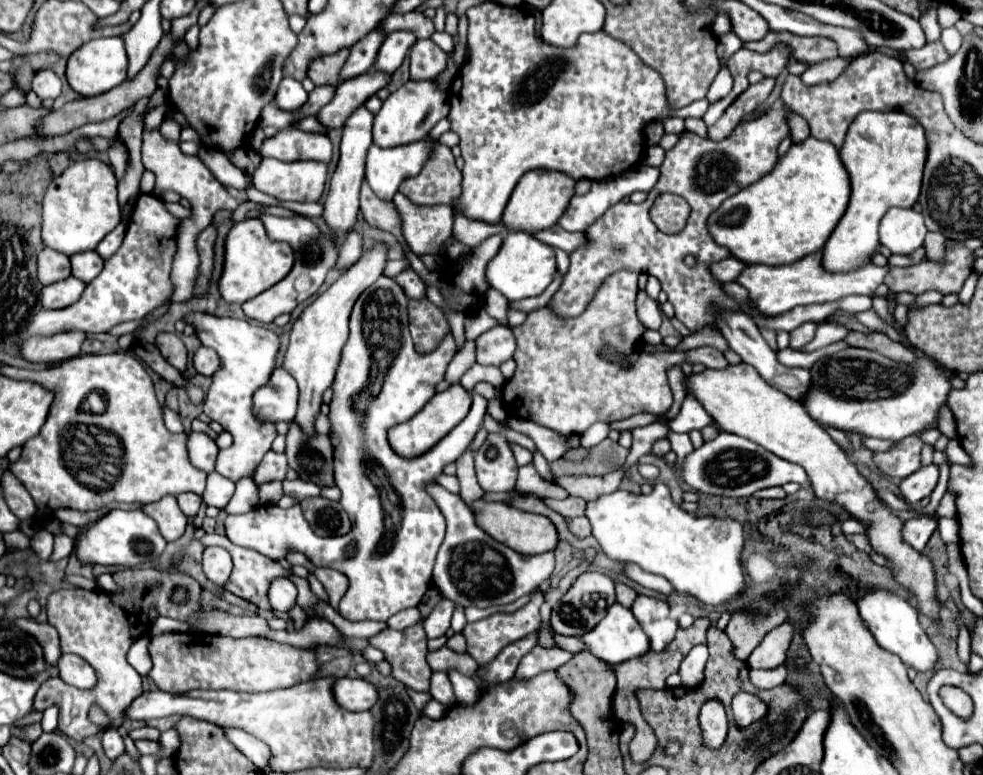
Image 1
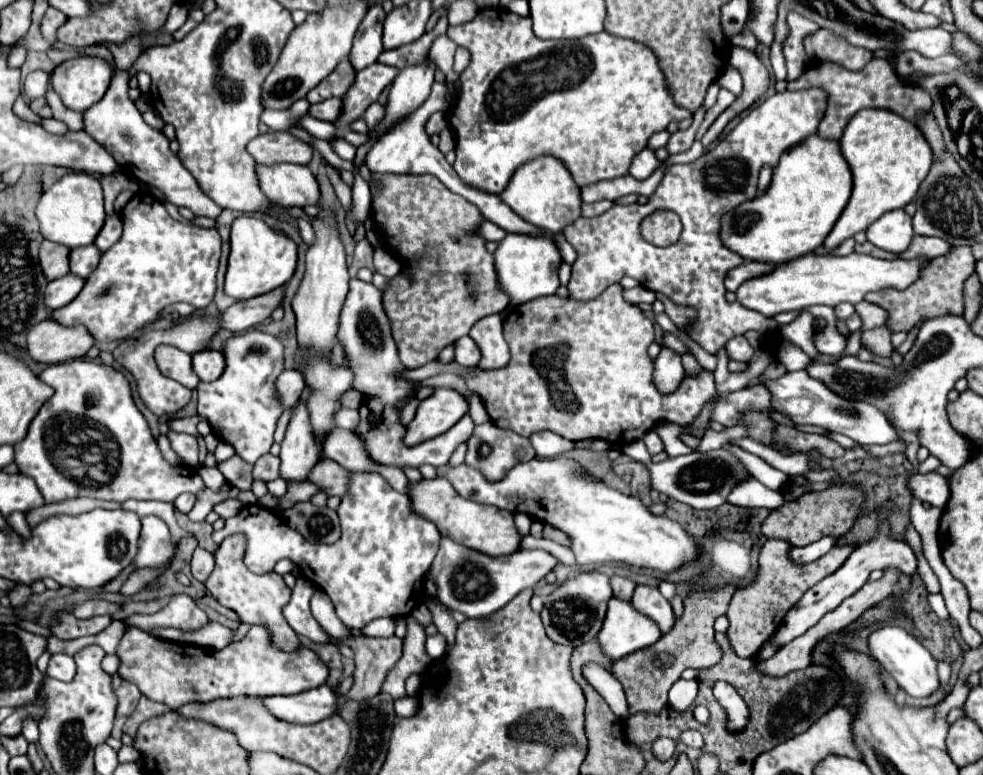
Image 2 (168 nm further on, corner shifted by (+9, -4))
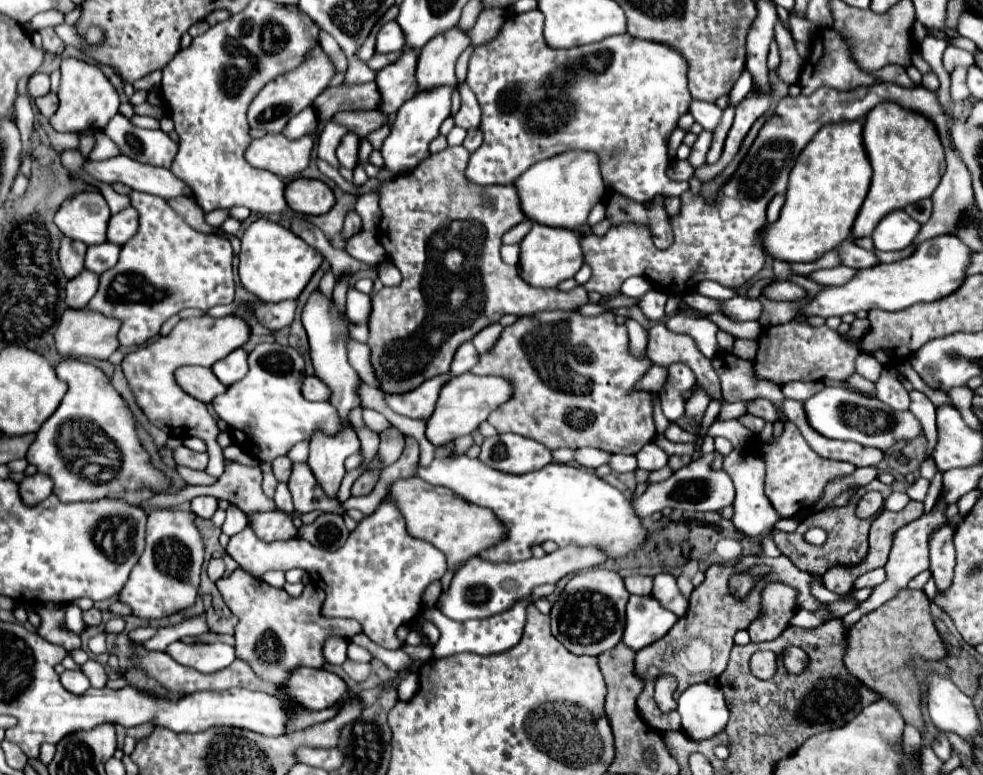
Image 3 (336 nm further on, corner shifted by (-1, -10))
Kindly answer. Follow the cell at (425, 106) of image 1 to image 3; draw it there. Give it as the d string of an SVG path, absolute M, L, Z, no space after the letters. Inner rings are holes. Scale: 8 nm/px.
M453 27L441 37L433 37L425 49L419 51L417 59L417 93L431 91L443 85L457 85L455 77L455 61L469 47L469 39L465 31Z

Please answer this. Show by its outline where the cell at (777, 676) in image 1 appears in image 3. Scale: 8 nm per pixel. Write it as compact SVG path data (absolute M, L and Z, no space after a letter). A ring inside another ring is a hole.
M939 497L939 501L937 501L937 505L935 505L935 509L933 511L929 511L929 513L925 513L923 517L919 517L917 521L913 521L913 523L909 523L909 525L905 525L905 527L901 527L897 533L895 533L895 539L893 539L893 547L891 547L891 553L889 553L889 561L887 561L887 565L885 565L885 571L887 571L887 579L879 585L879 587L875 587L873 589L873 593L869 595L869 599L865 599L863 603L859 603L851 613L847 613L845 617L843 617L843 627L849 631L863 615L867 615L867 613L871 613L871 611L875 611L877 607L881 607L883 603L887 603L889 599L893 599L901 589L907 589L907 583L915 577L915 575L919 575L921 571L925 571L927 567L929 567L929 551L927 551L927 539L929 539L929 535L937 529L937 527L941 527L941 525L945 525L947 521L945 521L945 509L947 509L947 503Z

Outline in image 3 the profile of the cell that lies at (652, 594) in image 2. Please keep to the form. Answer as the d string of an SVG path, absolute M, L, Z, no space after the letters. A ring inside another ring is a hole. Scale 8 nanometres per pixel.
M659 573L653 577L653 591L651 595L661 603L661 607L669 609L677 617L683 617L687 611L687 599L679 593L675 577L669 573Z

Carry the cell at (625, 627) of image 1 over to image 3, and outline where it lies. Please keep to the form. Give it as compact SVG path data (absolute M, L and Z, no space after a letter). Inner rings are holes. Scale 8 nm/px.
M631 595L621 641L631 651L639 651L667 635L675 623L677 617L673 617L673 613L669 613L667 609L661 609L661 605L657 605L653 597Z

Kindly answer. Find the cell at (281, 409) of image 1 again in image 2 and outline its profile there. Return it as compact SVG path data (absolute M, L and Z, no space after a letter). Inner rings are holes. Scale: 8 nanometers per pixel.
M293 369L293 371L283 371L277 379L277 389L281 393L281 401L285 407L291 407L299 401L303 389L305 389L305 381L303 381L303 375Z

